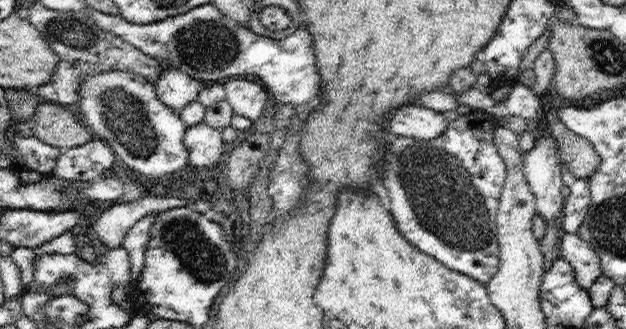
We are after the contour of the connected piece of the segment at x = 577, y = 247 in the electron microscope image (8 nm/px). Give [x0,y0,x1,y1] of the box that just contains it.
[560,232,603,291]

